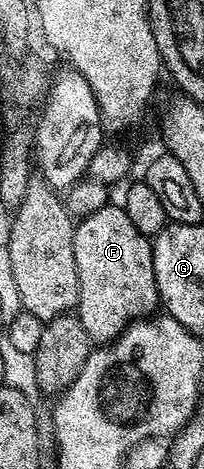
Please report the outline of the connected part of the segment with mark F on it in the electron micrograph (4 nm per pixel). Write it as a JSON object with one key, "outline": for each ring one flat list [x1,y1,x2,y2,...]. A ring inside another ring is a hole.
{"outline":[[109,204,98,208,94,216,79,219,73,232,73,250,80,289,78,317,93,343,107,344,119,338,133,322,147,319,157,313,161,301,154,276,152,243,149,235,134,228,134,223,130,221,130,216,126,216,123,205]]}

